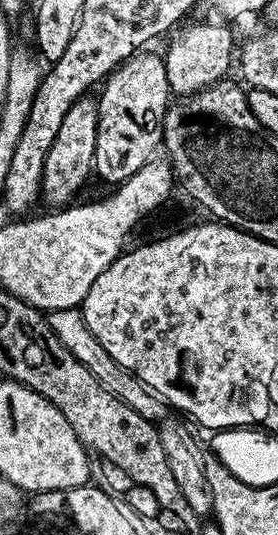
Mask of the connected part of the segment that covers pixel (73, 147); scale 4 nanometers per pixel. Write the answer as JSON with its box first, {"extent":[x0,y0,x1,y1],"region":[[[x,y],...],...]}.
{"extent":[40,97,97,205],"region":[[[82,97],[67,109],[67,117],[63,117],[63,125],[59,125],[59,133],[55,136],[55,145],[47,153],[47,161],[43,165],[41,175],[40,198],[53,205],[65,205],[85,182],[94,174],[93,158],[95,157],[95,141],[97,140],[97,105],[96,98]]]}

